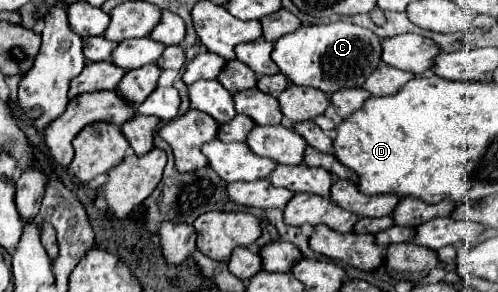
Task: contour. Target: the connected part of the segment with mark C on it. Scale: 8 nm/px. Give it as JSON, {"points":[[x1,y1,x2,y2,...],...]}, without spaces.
{"points":[[336,21,328,25,300,27,294,33,280,37,274,43,270,57,290,83,322,89,326,95,330,95,338,89,360,87,366,77,380,67,380,53,380,39,372,31,346,21]]}

